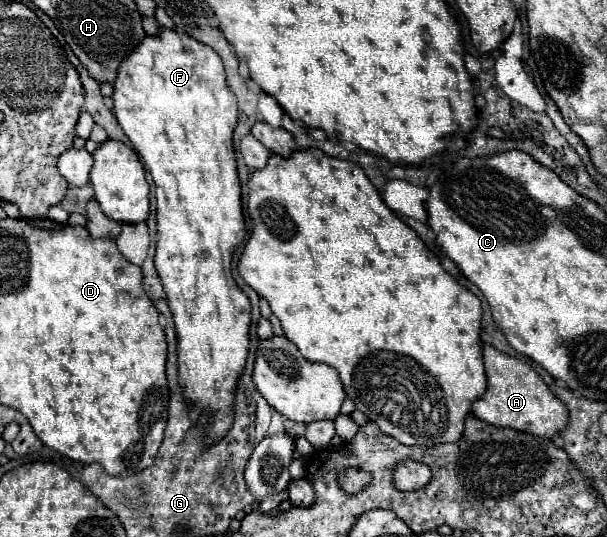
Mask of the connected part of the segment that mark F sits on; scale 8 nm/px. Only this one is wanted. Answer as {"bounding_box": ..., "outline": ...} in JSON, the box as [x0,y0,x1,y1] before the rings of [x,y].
{"bounding_box":[113,26,251,442],"outline":[[[161,26],[157,36],[145,36],[121,62],[113,84],[113,102],[117,122],[157,186],[155,268],[165,286],[167,302],[175,320],[179,342],[179,382],[187,390],[185,398],[189,398],[191,404],[211,408],[209,420],[213,426],[207,442],[217,442],[217,438],[221,438],[233,422],[233,386],[245,366],[251,322],[249,298],[231,276],[233,250],[245,236],[241,186],[231,138],[237,124],[237,98],[227,88],[223,62],[211,46]]]}

